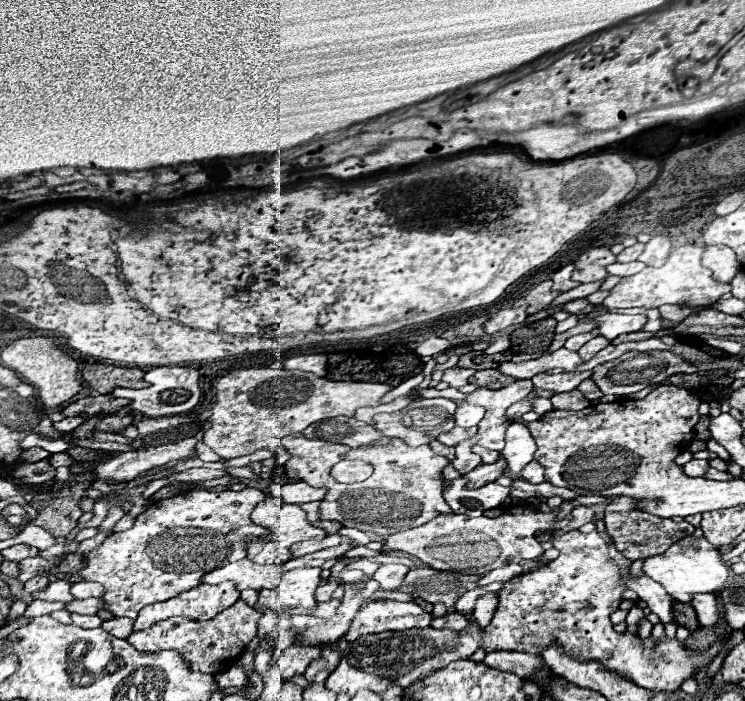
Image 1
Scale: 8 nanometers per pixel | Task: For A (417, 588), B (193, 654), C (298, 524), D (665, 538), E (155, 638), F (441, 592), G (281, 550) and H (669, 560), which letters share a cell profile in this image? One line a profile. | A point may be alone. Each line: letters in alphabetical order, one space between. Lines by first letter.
A F
B E
C G
D
H

